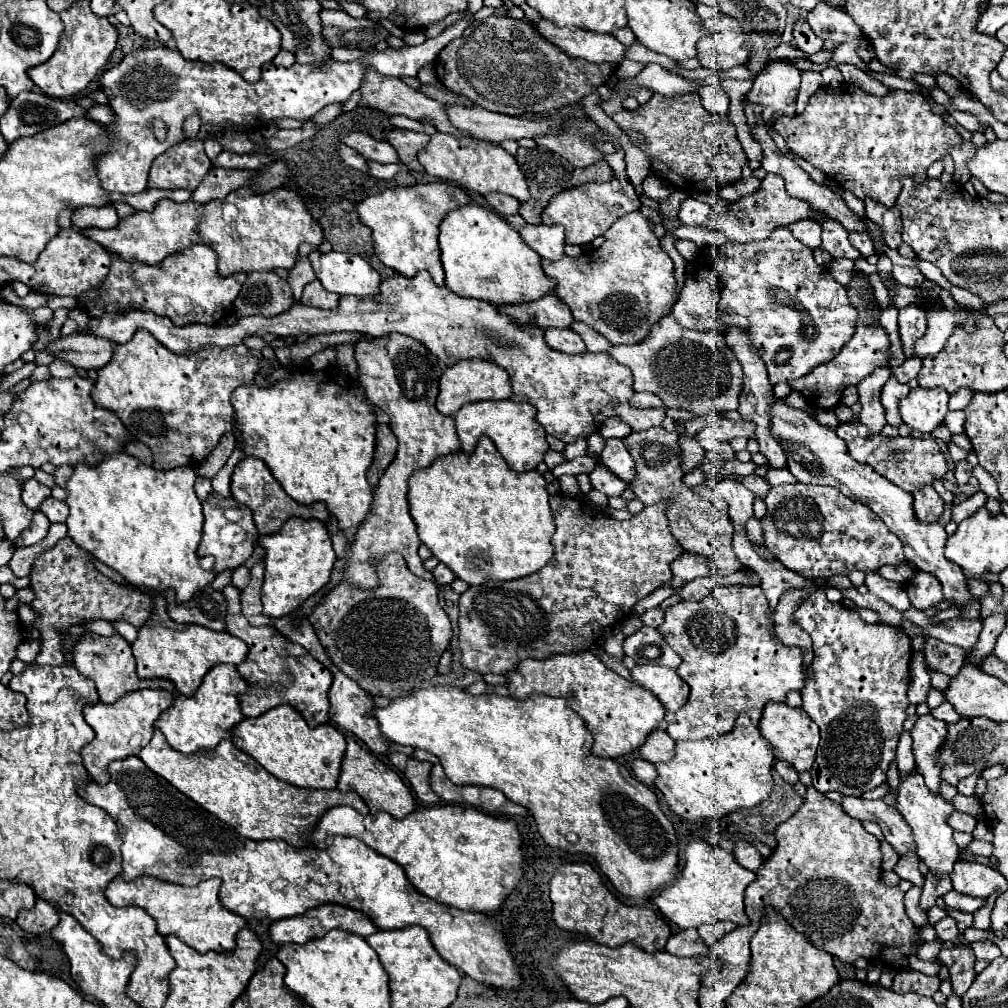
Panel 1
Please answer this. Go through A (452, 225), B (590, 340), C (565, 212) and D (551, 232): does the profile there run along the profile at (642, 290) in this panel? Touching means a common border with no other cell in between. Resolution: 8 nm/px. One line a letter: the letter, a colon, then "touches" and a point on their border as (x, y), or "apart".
A: touches (547, 276)
B: touches (595, 330)
C: touches (618, 219)
D: touches (553, 261)

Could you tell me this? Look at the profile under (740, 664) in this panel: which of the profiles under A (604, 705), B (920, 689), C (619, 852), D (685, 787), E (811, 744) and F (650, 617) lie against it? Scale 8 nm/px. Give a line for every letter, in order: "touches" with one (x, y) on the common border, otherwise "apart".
A: touches (664, 720)
B: apart
C: apart
D: touches (724, 733)
E: touches (765, 706)
F: touches (663, 619)

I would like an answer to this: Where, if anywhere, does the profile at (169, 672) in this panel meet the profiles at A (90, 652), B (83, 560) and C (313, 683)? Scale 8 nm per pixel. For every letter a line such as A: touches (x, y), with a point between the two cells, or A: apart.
A: touches (150, 678)
B: touches (150, 615)
C: touches (243, 641)

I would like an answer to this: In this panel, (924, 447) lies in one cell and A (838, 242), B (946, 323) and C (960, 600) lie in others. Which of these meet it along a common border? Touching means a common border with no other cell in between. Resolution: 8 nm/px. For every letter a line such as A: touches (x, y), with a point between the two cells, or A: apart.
A: apart
B: apart
C: touches (869, 465)

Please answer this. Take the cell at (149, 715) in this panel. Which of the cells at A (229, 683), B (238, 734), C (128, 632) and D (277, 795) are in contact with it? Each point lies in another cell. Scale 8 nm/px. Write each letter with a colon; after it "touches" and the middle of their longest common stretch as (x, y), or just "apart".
A: touches (164, 711)
B: apart
C: apart
D: touches (148, 743)

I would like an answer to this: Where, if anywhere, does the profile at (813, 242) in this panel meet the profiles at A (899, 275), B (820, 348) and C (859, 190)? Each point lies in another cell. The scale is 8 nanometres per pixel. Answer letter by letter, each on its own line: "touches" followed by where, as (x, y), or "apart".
A: apart
B: touches (799, 239)
C: apart

